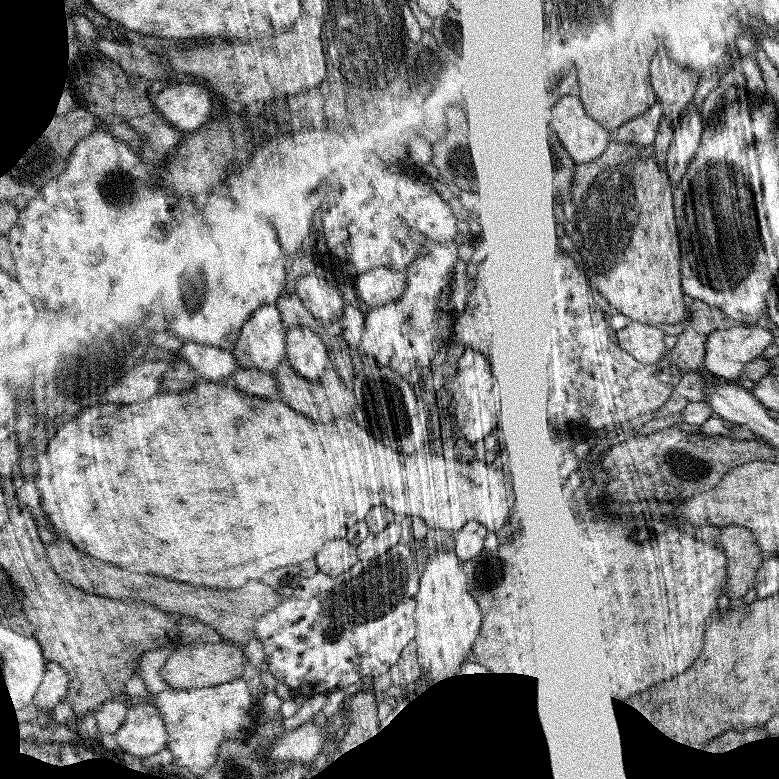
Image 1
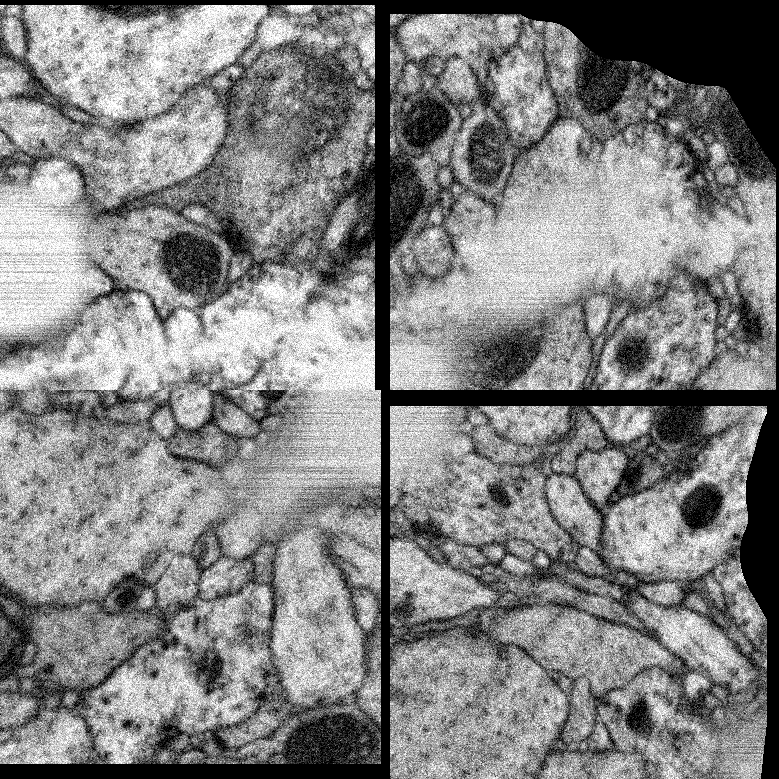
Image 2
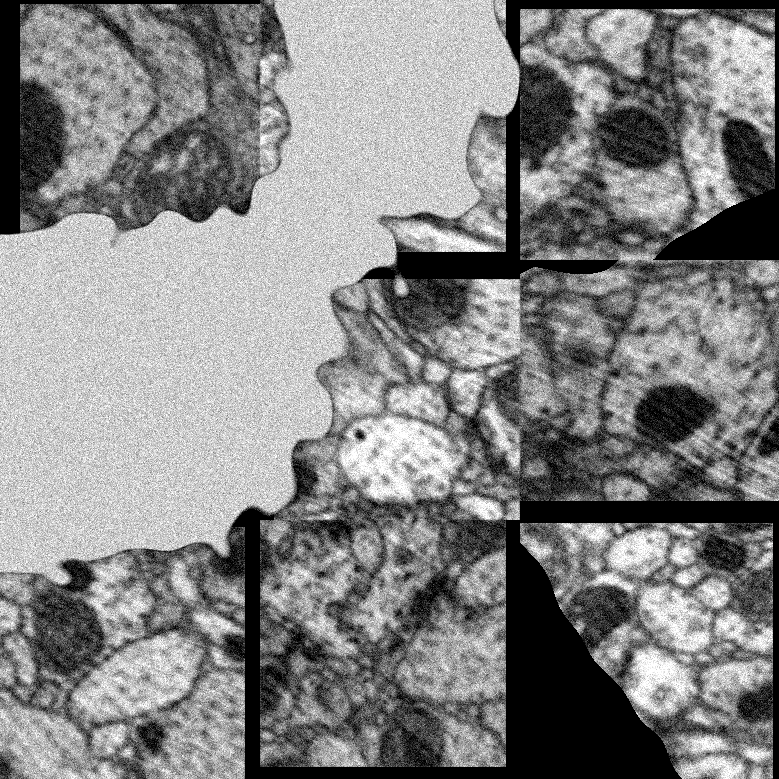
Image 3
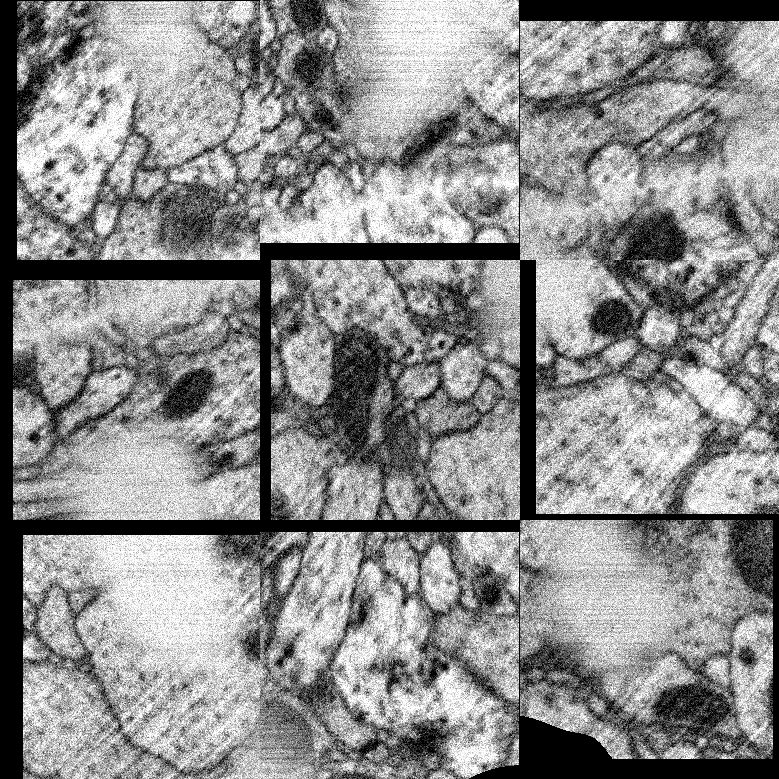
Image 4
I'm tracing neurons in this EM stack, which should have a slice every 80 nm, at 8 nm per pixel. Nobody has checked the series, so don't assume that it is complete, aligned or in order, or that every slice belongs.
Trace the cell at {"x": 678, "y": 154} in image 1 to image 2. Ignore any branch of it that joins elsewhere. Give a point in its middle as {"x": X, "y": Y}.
{"x": 597, "y": 312}

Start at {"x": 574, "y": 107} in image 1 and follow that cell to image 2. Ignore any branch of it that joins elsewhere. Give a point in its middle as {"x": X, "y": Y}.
{"x": 470, "y": 224}

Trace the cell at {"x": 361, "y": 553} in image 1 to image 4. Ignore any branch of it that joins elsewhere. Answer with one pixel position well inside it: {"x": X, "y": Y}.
{"x": 404, "y": 561}

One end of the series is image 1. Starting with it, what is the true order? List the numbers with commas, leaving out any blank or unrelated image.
1, 3, 2, 4

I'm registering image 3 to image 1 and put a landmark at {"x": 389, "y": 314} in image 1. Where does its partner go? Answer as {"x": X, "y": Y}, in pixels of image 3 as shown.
{"x": 391, "y": 541}

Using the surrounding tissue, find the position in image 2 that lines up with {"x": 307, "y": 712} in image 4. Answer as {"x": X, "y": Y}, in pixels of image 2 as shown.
{"x": 297, "y": 717}

